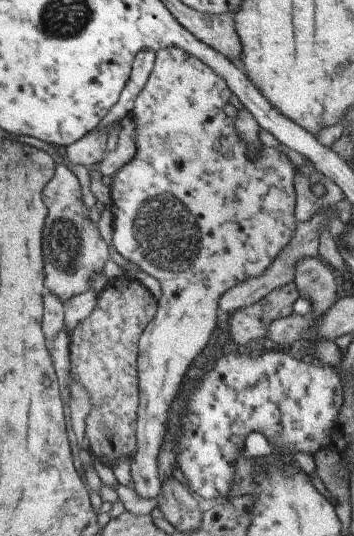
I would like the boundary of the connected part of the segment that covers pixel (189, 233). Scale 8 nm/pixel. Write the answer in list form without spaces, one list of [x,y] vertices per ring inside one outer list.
[[[175,47],[162,48],[156,51],[156,59],[151,76],[147,84],[141,89],[141,94],[135,99],[133,107],[133,122],[135,122],[135,132],[137,132],[137,148],[133,158],[124,164],[113,176],[113,185],[110,186],[112,205],[109,207],[114,220],[113,246],[126,260],[135,262],[147,274],[157,278],[162,290],[162,296],[158,301],[157,314],[153,320],[147,324],[147,328],[141,334],[139,339],[139,354],[137,359],[137,370],[139,378],[139,410],[137,410],[137,452],[130,459],[131,478],[133,478],[133,488],[141,498],[158,497],[161,492],[162,482],[159,478],[159,465],[157,456],[163,444],[163,438],[167,434],[167,420],[169,420],[169,410],[171,404],[179,392],[179,388],[189,366],[195,361],[195,358],[201,354],[201,350],[207,346],[211,332],[217,326],[217,310],[219,299],[227,290],[245,282],[247,278],[255,278],[263,274],[272,262],[279,256],[279,252],[291,242],[293,232],[298,220],[294,215],[296,204],[296,192],[293,180],[295,178],[295,166],[293,162],[279,150],[270,146],[257,146],[257,156],[255,159],[249,158],[247,154],[247,142],[243,142],[235,130],[235,122],[229,115],[231,90],[227,86],[227,81],[221,76],[215,74],[214,70],[208,64],[203,64],[199,58],[187,54],[184,50]]]

